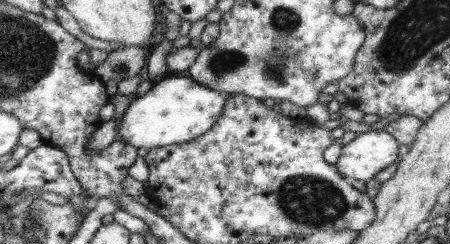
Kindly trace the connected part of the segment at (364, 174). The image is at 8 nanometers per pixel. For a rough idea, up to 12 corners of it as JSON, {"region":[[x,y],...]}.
{"region":[[370,130],[342,146],[336,168],[368,182],[398,160],[399,142]]}

